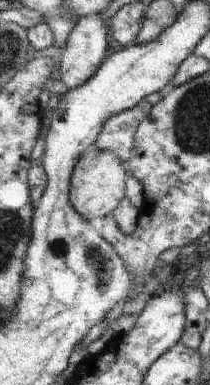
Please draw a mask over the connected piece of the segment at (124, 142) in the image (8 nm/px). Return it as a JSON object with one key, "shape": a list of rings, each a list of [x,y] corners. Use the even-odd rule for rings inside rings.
{"shape":[[[140,102],[139,106],[109,119],[99,135],[96,148],[110,150],[123,162],[128,162],[135,146],[138,128],[152,114],[152,110],[150,102]]]}

